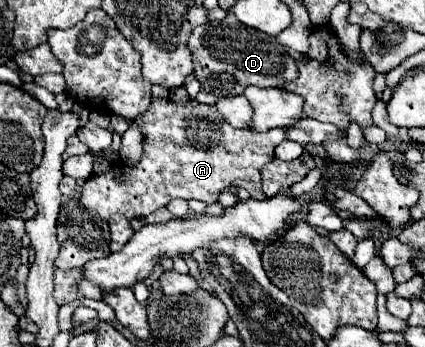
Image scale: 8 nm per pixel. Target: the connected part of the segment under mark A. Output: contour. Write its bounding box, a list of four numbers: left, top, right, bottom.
[81,100,339,220]

